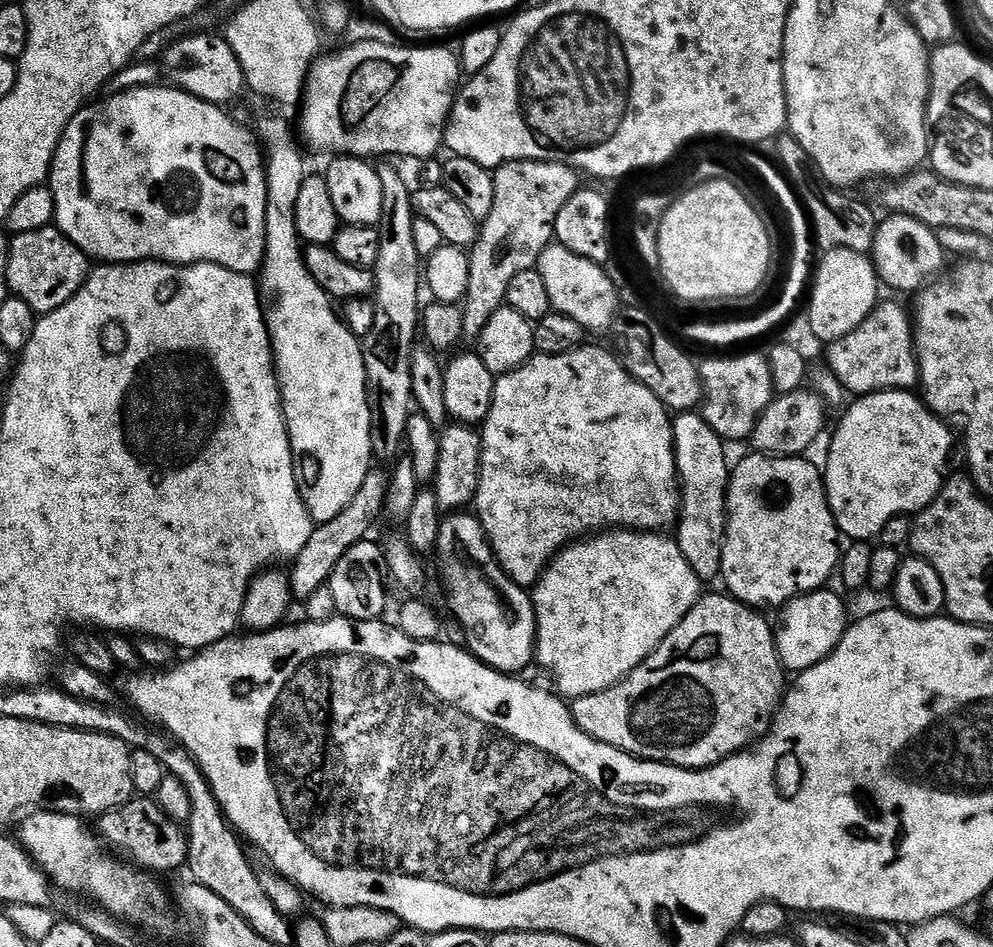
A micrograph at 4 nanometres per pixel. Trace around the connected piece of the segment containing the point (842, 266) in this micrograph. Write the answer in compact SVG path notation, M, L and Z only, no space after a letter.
M836 248L833 252L824 252L822 258L824 261L820 265L818 263L815 265L814 279L810 284L812 301L808 304L808 328L818 339L831 342L850 334L871 314L878 303L878 297L876 297L878 277L875 264L865 253L852 252L849 248Z

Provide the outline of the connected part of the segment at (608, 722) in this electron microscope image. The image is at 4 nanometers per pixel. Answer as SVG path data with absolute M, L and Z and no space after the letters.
M701 595L700 599L689 609L688 613L676 623L674 630L670 630L670 634L666 639L629 676L624 677L620 683L614 684L601 692L577 695L573 699L576 701L571 701L570 704L572 716L576 719L576 725L585 734L595 738L595 740L601 740L603 744L613 744L615 748L628 752L631 756L639 756L642 760L656 760L661 765L675 764L678 768L691 768L693 770L713 768L714 765L721 764L728 757L736 755L737 752L743 752L749 746L763 740L769 728L772 727L772 721L775 720L777 711L786 695L786 683L784 684L786 669L780 663L773 625L771 623L768 625L760 617L763 615L757 609L740 603L739 600L731 595L723 595Z

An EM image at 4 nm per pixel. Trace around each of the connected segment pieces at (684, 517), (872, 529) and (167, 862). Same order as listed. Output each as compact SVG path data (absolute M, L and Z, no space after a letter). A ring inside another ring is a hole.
M696 410L680 412L673 419L672 441L676 451L676 474L680 481L680 510L674 538L679 541L682 554L686 554L686 562L690 562L696 577L708 582L720 576L724 549L730 475L730 462L724 453L725 441Z
M912 390L872 392L868 396L861 396L853 401L853 404L845 410L844 417L841 418L840 425L837 426L836 433L833 434L832 441L828 444L828 461L822 464L824 493L828 495L828 505L833 516L836 517L836 526L840 530L841 537L852 542L872 542L879 537L883 527L896 515L919 513L921 508L931 504L932 499L939 494L940 487L944 485L946 473L949 471L947 468L948 459L952 456L952 432L948 429L949 421L945 417L937 416Z
M133 798L120 808L111 808L108 812L103 813L99 820L99 835L109 845L112 843L114 847L121 848L125 852L123 853L125 857L133 856L133 858L128 858L135 861L141 869L157 868L163 874L168 874L173 869L178 869L186 864L188 837L185 829L171 816L166 815L155 799Z

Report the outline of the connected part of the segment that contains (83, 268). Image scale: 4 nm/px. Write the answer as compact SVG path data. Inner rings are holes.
M55 226L17 232L8 246L8 291L22 300L25 296L32 296L32 292L44 292L44 296L65 292L68 297L75 296L90 275L88 264L90 257ZM36 268L40 268L40 280L48 276L40 288L36 288ZM24 276L28 276L28 280L24 280ZM20 284L28 284L28 288L20 288Z

